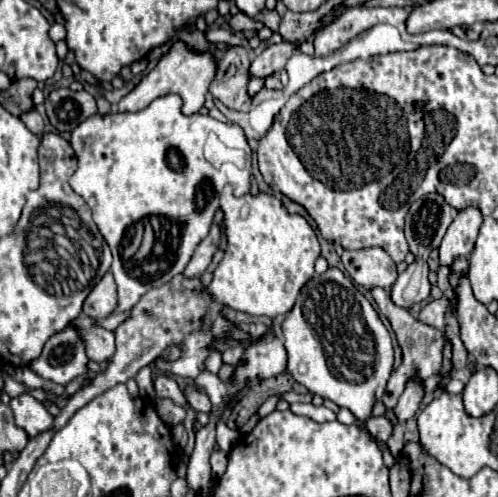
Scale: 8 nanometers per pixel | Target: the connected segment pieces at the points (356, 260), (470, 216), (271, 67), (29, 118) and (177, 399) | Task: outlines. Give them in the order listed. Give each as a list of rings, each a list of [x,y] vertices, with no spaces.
[[[382,248],[368,250],[346,250],[342,254],[342,264],[350,278],[364,288],[384,288],[390,292],[398,278],[396,262]]]
[[[476,208],[460,210],[440,244],[440,264],[452,266],[454,260],[468,258],[474,250],[480,226],[482,214]]]
[[[280,42],[280,44],[272,44],[268,46],[260,56],[256,56],[250,64],[248,76],[250,78],[266,78],[278,70],[282,70],[288,62],[288,58],[294,54],[296,44],[292,42]]]
[[[36,110],[24,114],[22,120],[24,120],[24,124],[28,126],[28,130],[30,130],[32,134],[36,134],[36,136],[42,136],[42,134],[44,134],[44,120],[42,120],[42,116],[40,116]]]
[[[158,376],[156,382],[154,382],[154,390],[156,390],[156,396],[168,398],[168,400],[172,400],[178,406],[184,406],[186,404],[186,396],[184,396],[182,388],[170,376]]]

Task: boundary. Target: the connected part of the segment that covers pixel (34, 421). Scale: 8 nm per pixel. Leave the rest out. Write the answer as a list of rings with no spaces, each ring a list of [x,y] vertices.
[[[28,394],[12,398],[10,408],[14,412],[16,426],[20,426],[28,434],[28,438],[36,438],[38,434],[44,434],[54,426],[54,418],[48,414],[48,410]]]

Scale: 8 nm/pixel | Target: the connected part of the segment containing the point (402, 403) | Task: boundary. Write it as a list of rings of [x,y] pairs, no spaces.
[[[410,382],[404,390],[404,394],[400,396],[396,408],[394,408],[394,416],[398,422],[406,422],[410,420],[416,410],[418,410],[418,404],[420,404],[420,398],[422,398],[422,384],[416,384],[416,382]]]

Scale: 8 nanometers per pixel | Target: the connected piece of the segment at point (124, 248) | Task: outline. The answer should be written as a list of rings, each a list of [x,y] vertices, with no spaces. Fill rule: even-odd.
[[[168,94],[164,98],[158,98],[156,102],[152,102],[148,108],[140,110],[140,112],[128,112],[128,114],[108,114],[106,118],[98,116],[96,118],[88,118],[88,122],[84,122],[84,126],[76,126],[76,130],[72,130],[72,138],[70,138],[70,144],[72,148],[76,150],[76,156],[78,156],[78,168],[74,172],[74,176],[70,178],[70,184],[72,184],[72,190],[76,194],[80,194],[86,204],[92,208],[92,214],[94,214],[94,222],[100,230],[100,234],[104,236],[104,240],[108,242],[110,250],[112,250],[112,268],[110,272],[114,274],[114,280],[118,284],[118,298],[120,298],[120,306],[116,312],[120,310],[130,310],[148,290],[152,288],[160,288],[164,284],[168,284],[174,276],[182,274],[182,270],[186,268],[188,260],[192,258],[196,246],[208,236],[208,230],[212,226],[212,218],[214,218],[214,212],[218,210],[218,204],[220,204],[220,192],[226,184],[232,184],[234,186],[234,196],[244,196],[246,192],[250,192],[250,146],[246,142],[246,138],[208,138],[212,130],[216,130],[218,126],[218,120],[210,118],[210,116],[202,116],[202,114],[192,114],[192,116],[184,116],[180,112],[180,96],[176,94]],[[168,150],[178,150],[180,154],[180,160],[182,160],[182,170],[174,170],[170,164],[168,164]]]

